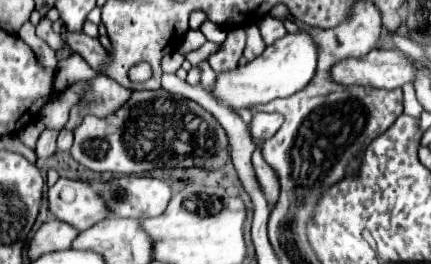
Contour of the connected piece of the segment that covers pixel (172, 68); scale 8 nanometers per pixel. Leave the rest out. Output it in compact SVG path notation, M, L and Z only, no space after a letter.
M179 52L165 55L161 61L163 73L176 73L176 71L182 66L184 60L184 56Z

